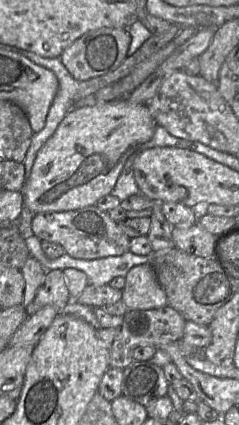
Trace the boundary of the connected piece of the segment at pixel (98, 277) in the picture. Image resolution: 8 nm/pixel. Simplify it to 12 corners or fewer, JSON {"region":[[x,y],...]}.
{"region":[[35,236],[25,239],[44,270],[75,268],[88,285],[102,286],[129,270],[150,263],[130,251],[94,260],[64,254],[49,259]]}

